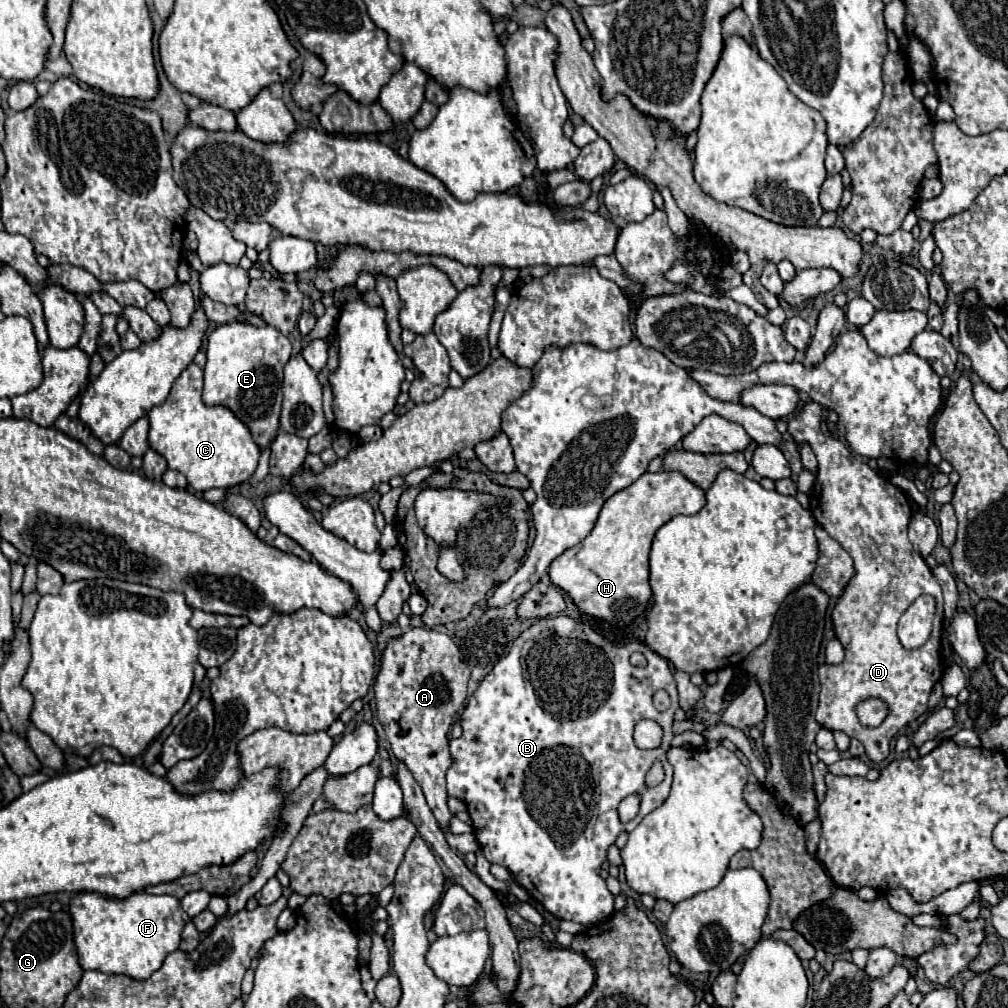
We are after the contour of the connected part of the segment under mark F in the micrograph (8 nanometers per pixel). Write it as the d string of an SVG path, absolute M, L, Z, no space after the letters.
M83 892L71 900L69 912L73 916L75 944L79 952L79 964L83 966L83 970L125 974L133 980L147 980L155 970L161 968L165 956L179 948L183 926L189 922L189 916L185 914L181 902L175 896L155 896L147 892L133 892L127 898L109 898L99 892Z

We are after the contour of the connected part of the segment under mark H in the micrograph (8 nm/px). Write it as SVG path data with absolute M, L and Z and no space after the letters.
M645 472L635 480L631 486L613 494L601 508L599 520L591 534L579 542L577 546L565 550L559 558L555 558L549 566L549 580L569 594L573 604L579 608L581 614L605 620L609 624L619 624L613 628L625 628L635 618L645 614L649 600L651 600L651 586L649 586L649 550L655 532L679 514L695 514L705 506L705 492L689 482L681 472Z

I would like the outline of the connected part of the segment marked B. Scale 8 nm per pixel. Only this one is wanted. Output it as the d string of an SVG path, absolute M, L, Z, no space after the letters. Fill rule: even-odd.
M565 614L541 618L513 642L509 654L493 666L477 692L469 698L467 708L461 714L463 736L449 740L453 766L447 772L447 794L461 798L467 804L475 838L485 840L481 846L485 858L491 864L505 866L533 900L541 902L551 914L563 920L585 926L603 922L613 916L613 894L599 876L609 846L619 832L631 832L643 816L653 812L653 808L659 808L669 796L673 768L665 754L673 738L671 724L677 708L677 686L669 662L643 642L613 646L591 626L575 622ZM633 652L641 652L649 660L645 668L631 666L629 656ZM659 688L665 688L671 696L671 708L665 712L659 712L653 706L653 692ZM643 718L655 720L663 728L661 748L639 750L633 744L633 728ZM655 760L661 762L665 780L657 788L647 788L645 774ZM633 792L641 794L641 810L631 822L623 824L617 806Z

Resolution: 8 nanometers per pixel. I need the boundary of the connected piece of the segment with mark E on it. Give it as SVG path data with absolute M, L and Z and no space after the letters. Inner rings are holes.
M245 322L221 324L207 336L207 364L203 368L203 404L227 406L251 432L255 444L265 450L279 434L281 416L281 384L283 368L291 356L291 342L273 326L251 326ZM253 350L263 350L261 358L253 356Z

